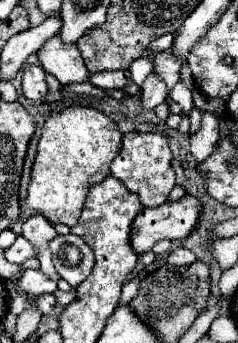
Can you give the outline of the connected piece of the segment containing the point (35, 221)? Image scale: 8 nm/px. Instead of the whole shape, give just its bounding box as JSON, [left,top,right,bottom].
[22,215,60,281]

